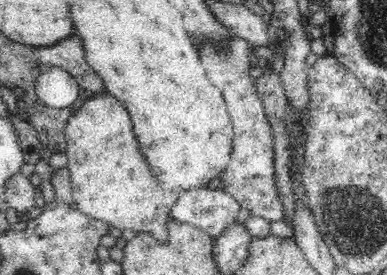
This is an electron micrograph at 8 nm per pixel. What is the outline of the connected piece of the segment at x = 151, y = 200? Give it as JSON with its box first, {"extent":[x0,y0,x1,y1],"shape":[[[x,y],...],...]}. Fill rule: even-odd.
{"extent":[66,91,168,242],"shape":[[[103,91],[103,94],[96,94],[77,108],[66,126],[66,155],[72,197],[81,212],[94,218],[95,221],[105,222],[121,231],[149,232],[155,234],[159,242],[167,242],[168,224],[153,220],[153,218],[161,218],[159,208],[163,206],[163,190],[159,188],[159,182],[155,180],[153,172],[149,170],[146,159],[140,152],[138,140],[135,140],[133,134],[131,116],[123,103]]]}

